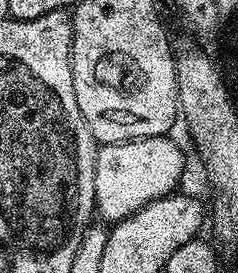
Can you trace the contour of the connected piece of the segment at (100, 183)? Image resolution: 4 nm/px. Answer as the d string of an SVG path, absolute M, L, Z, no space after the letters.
M170 135L105 144L95 154L95 206L110 222L124 220L149 202L172 195L183 176L183 152Z

